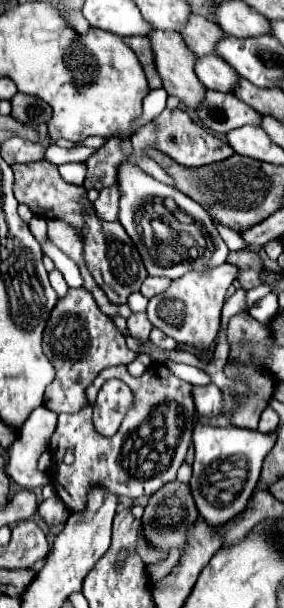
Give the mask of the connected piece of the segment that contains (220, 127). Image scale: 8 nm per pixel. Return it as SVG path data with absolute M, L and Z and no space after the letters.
M207 89L205 99L193 111L205 129L213 133L227 133L243 125L259 125L261 115L247 103L239 101L231 93L219 93Z

